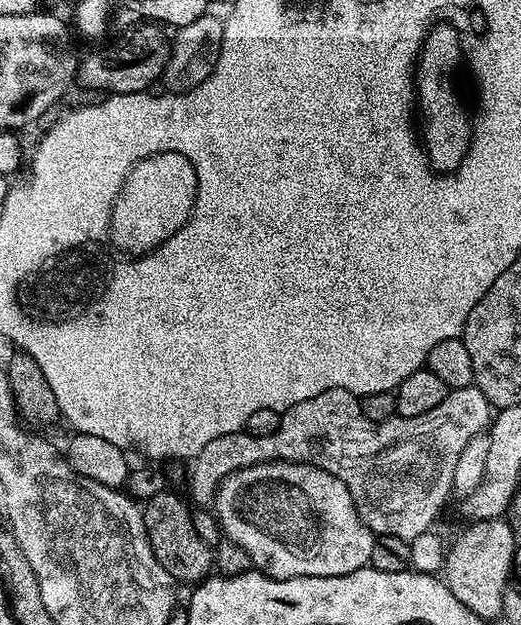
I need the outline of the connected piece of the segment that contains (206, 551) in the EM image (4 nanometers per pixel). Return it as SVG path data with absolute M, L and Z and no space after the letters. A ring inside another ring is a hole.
M172 490L151 497L142 507L143 521L150 540L150 548L163 568L178 581L196 584L208 579L214 571L214 551L209 544L207 546L203 542L195 530L190 503L185 498L184 500Z

